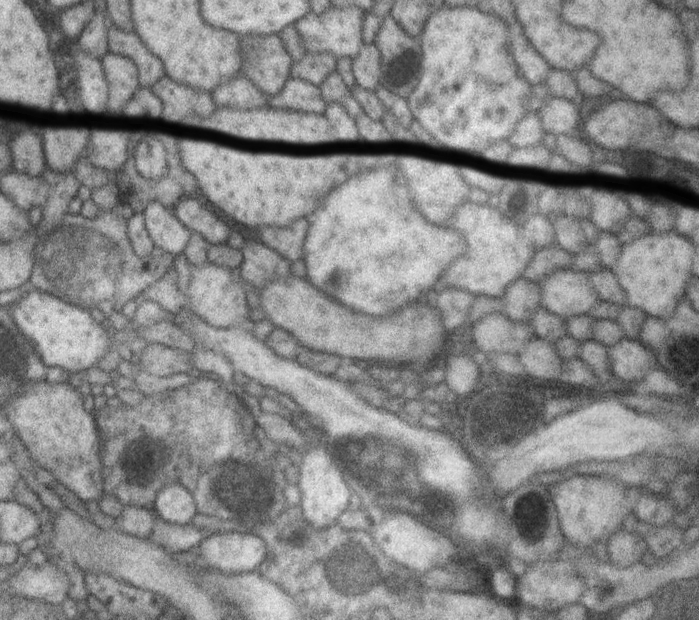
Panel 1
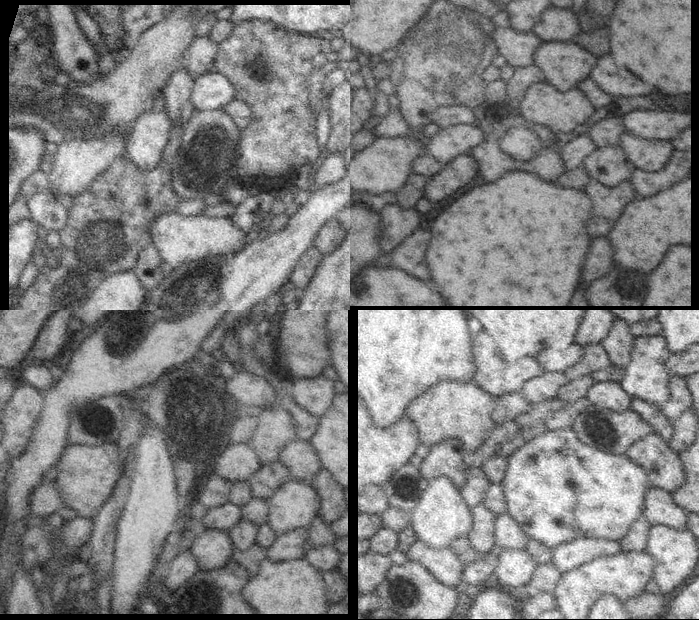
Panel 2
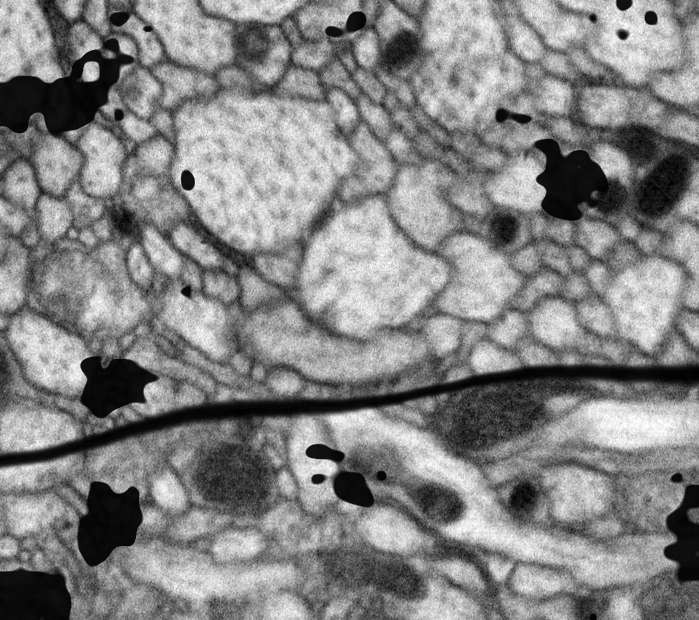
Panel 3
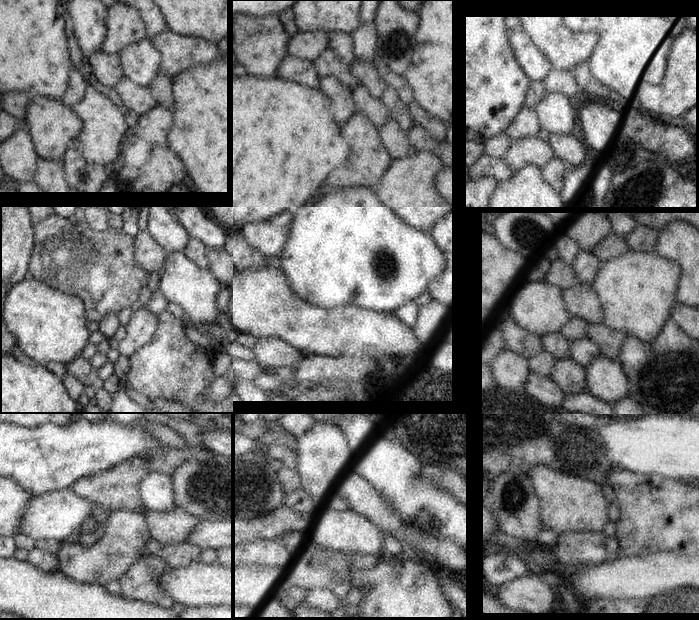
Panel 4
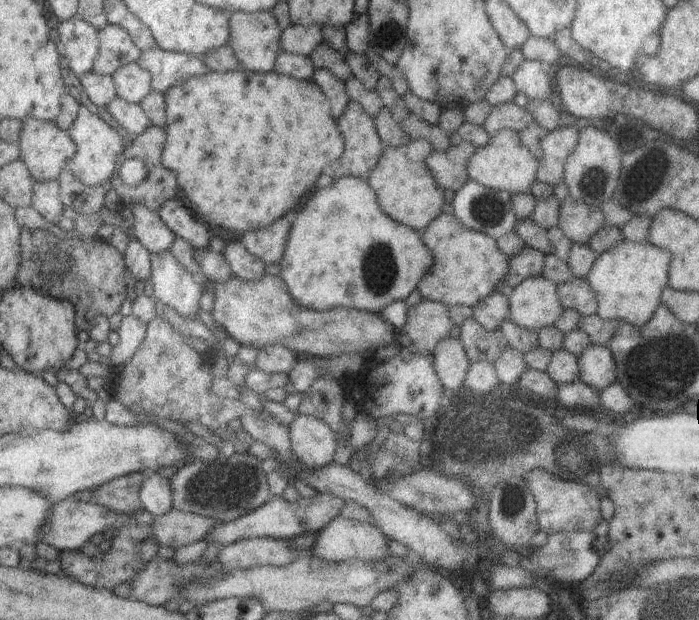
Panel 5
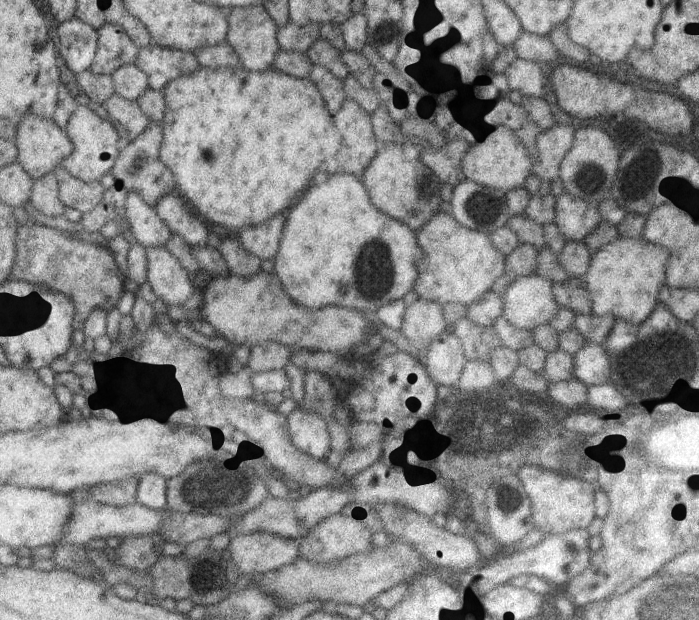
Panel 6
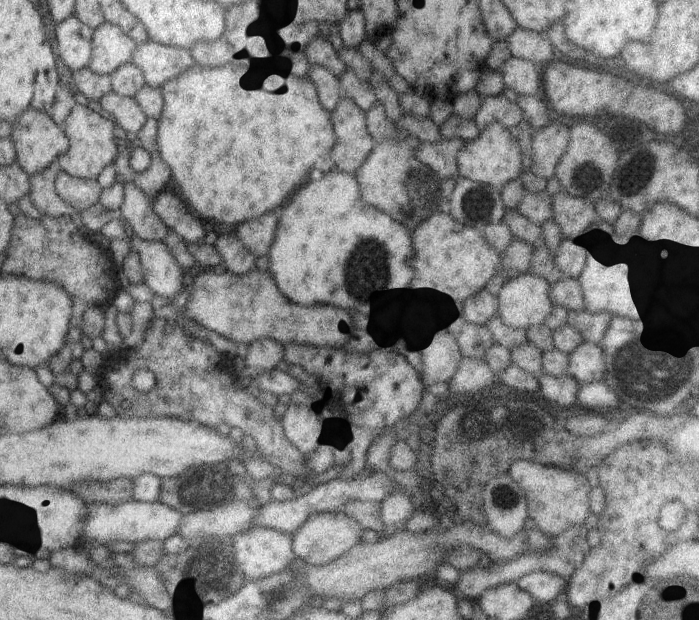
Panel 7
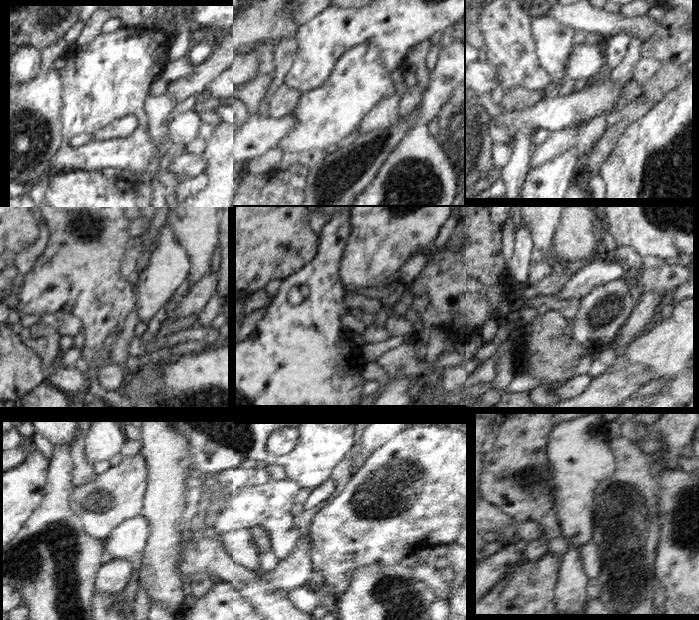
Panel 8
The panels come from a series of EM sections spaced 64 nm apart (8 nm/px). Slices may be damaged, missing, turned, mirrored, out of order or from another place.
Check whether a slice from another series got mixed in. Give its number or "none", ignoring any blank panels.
8

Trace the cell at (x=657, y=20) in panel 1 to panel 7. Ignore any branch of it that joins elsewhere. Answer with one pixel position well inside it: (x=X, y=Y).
(x=608, y=7)

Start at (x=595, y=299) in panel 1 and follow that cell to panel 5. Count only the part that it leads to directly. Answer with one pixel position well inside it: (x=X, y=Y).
(x=535, y=305)

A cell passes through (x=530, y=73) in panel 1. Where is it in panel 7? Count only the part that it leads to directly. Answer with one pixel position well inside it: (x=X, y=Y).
(x=500, y=20)

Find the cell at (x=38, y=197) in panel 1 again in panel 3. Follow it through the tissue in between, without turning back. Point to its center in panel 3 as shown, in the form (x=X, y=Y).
(x=13, y=221)

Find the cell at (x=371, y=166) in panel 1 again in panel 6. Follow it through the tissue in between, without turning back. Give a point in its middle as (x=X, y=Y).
(x=360, y=147)

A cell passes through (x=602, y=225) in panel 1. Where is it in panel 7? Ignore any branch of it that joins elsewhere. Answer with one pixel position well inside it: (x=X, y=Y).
(x=574, y=215)

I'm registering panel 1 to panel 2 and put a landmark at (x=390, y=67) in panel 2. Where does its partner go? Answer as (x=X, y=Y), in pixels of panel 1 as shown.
(x=108, y=312)

